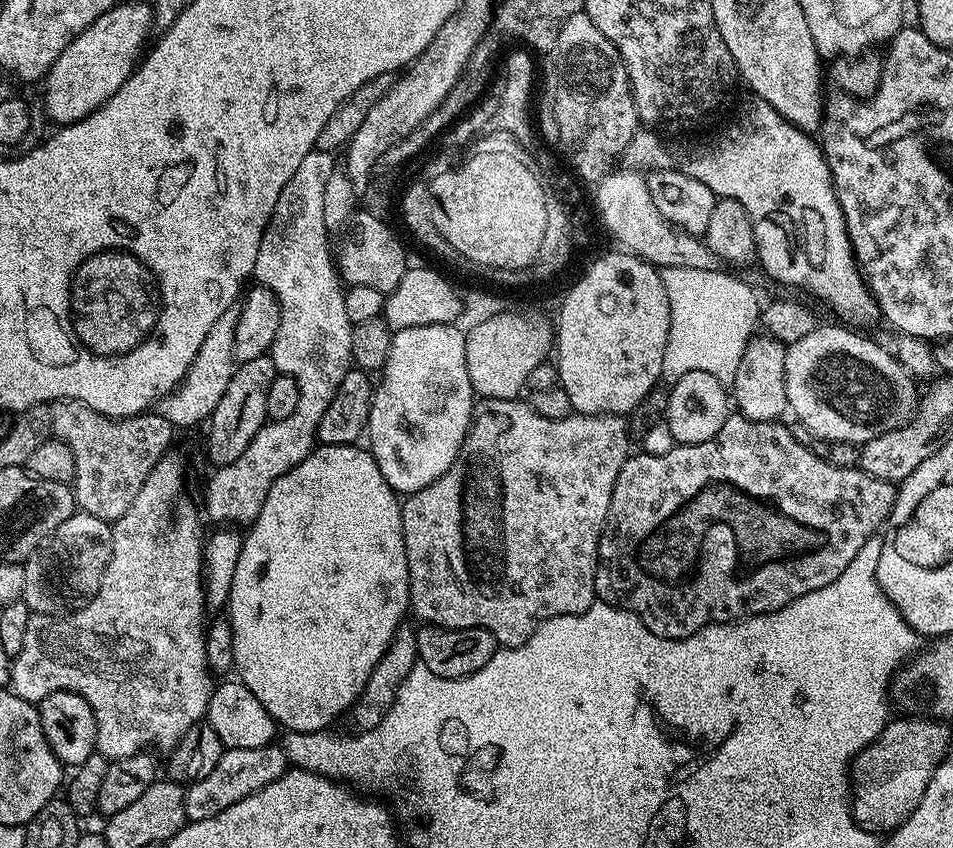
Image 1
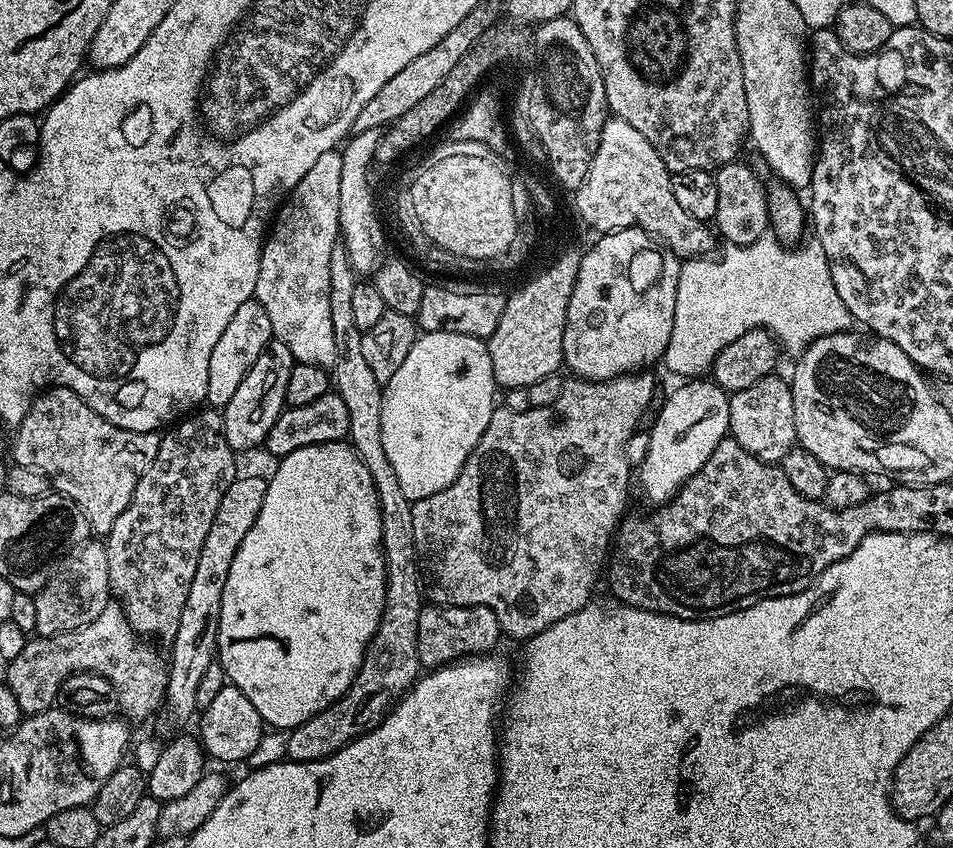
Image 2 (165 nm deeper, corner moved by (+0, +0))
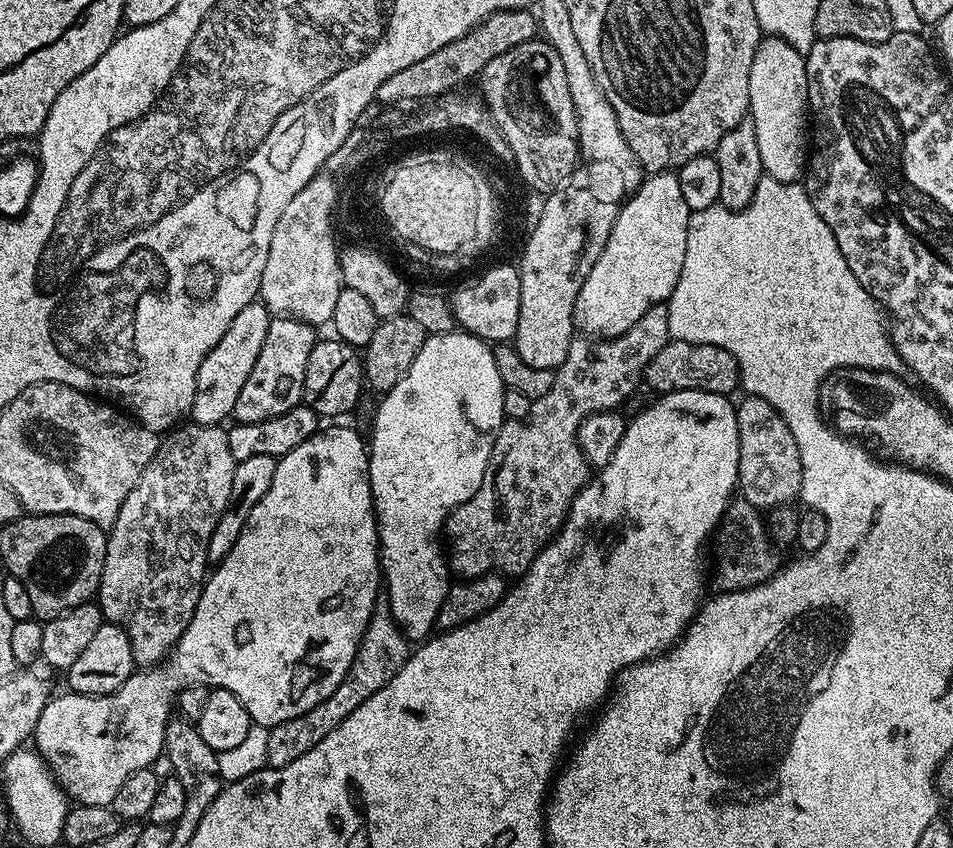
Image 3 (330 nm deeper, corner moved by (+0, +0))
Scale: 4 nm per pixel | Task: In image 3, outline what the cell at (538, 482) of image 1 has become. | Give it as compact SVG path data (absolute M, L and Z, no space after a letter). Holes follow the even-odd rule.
M662 303L646 310L646 314L642 314L626 334L611 338L573 339L566 358L555 369L550 392L532 401L530 414L525 420L505 419L496 434L482 486L478 486L470 499L448 515L446 548L450 553L451 571L460 575L457 577L475 578L486 572L498 572L508 578L519 578L527 572L536 555L559 532L572 509L574 498L590 479L590 465L582 454L578 439L585 418L596 412L619 409L623 400L631 398L632 391L641 387L650 358L668 344L669 330L668 306Z

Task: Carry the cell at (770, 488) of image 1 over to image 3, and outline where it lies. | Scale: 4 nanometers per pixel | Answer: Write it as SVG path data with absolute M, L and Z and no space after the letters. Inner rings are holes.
M742 498L733 499L720 519L714 533L716 544L716 584L720 592L737 592L743 588L753 588L765 584L782 567L780 556L764 529L761 513Z

